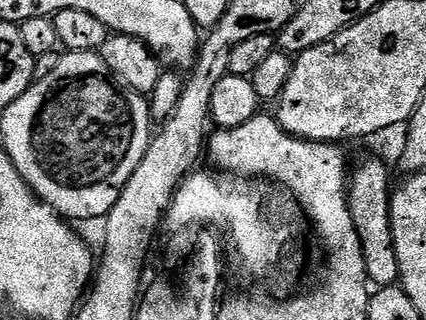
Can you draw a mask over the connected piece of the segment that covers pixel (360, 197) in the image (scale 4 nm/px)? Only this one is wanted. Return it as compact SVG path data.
M362 158L358 167L348 174L348 193L350 195L350 211L352 224L356 224L356 232L360 236L360 248L364 252L364 268L368 272L371 283L375 287L393 286L399 281L398 261L396 260L396 244L392 236L392 220L390 219L390 170L378 158Z

